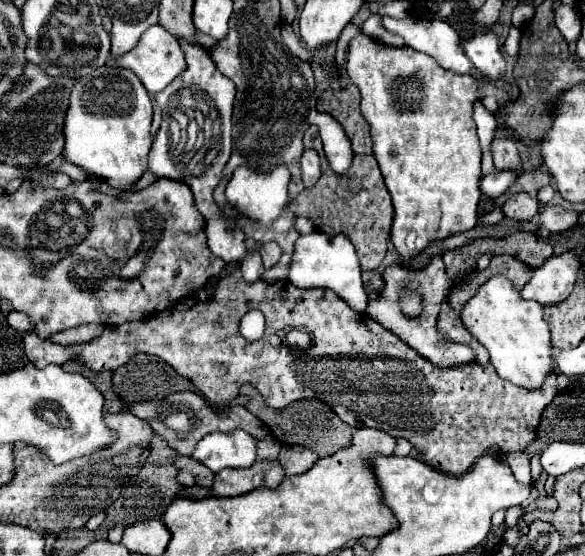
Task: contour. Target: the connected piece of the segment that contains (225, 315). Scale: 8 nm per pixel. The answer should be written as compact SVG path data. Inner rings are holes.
M240 271L224 275L208 301L196 303L186 311L166 309L160 315L144 321L124 323L120 327L110 325L96 339L66 347L76 353L76 361L92 371L114 371L130 361L138 349L150 355L158 355L168 361L178 375L190 379L202 391L206 401L216 409L236 399L244 383L252 383L264 395L266 403L274 409L282 409L298 399L308 397L324 401L342 421L358 429L374 427L392 437L404 437L424 457L424 463L448 475L466 473L476 463L476 459L492 447L498 447L504 453L524 451L526 445L534 441L540 413L558 393L556 373L550 373L542 387L524 389L500 379L492 363L488 363L486 367L478 363L466 363L450 369L438 367L418 351L408 347L404 341L400 341L396 335L392 335L388 329L378 325L366 313L352 311L330 289L298 289L290 281L266 283L262 279L248 285L244 283ZM250 309L258 309L266 317L266 335L254 343L246 341L238 331L240 319ZM290 329L306 331L312 337L312 347L304 353L290 351L284 345L284 335Z

